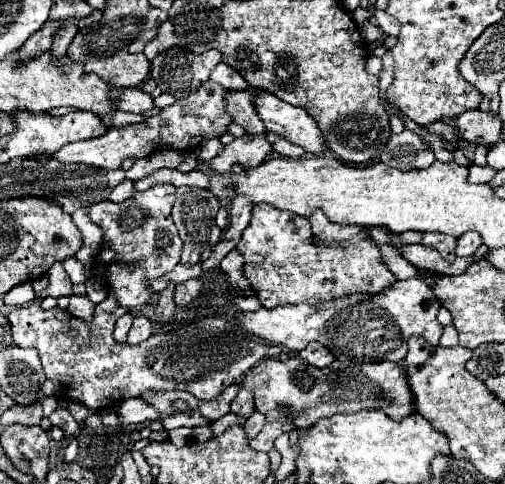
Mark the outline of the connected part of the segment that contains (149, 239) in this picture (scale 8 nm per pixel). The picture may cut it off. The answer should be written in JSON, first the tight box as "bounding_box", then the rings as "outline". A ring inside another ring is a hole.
{"bounding_box":[89,185,183,309],"outline":[[[153,185],[143,193],[133,193],[123,203],[101,201],[89,209],[91,219],[103,229],[103,247],[95,259],[97,277],[107,285],[107,291],[113,293],[121,307],[133,309],[151,299],[149,281],[167,275],[181,257],[183,241],[171,219],[171,207],[175,203],[175,185]],[[133,263],[133,265],[119,265]]]}

